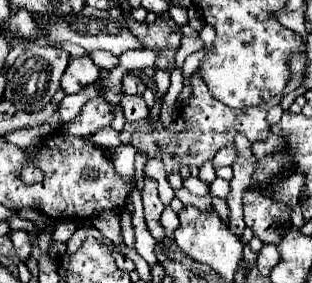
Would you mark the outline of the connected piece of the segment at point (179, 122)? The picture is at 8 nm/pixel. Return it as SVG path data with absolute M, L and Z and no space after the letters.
M194 72L188 82L192 88L192 94L188 100L182 102L180 112L176 114L170 128L162 126L160 120L156 120L154 124L148 124L148 118L144 120L144 124L126 122L124 130L120 132L120 142L132 144L136 148L136 152L146 156L146 160L154 160L154 158L162 160L166 176L180 172L180 166L198 166L200 168L204 162L210 162L220 148L234 146L236 134L246 136L252 144L266 142L266 138L270 134L270 126L266 124L266 112L280 102L280 98L282 98L280 94L274 96L272 100L268 100L266 104L234 110L234 108L224 106L222 102L216 102L210 96L210 92L206 92L206 84L198 76L198 72Z

